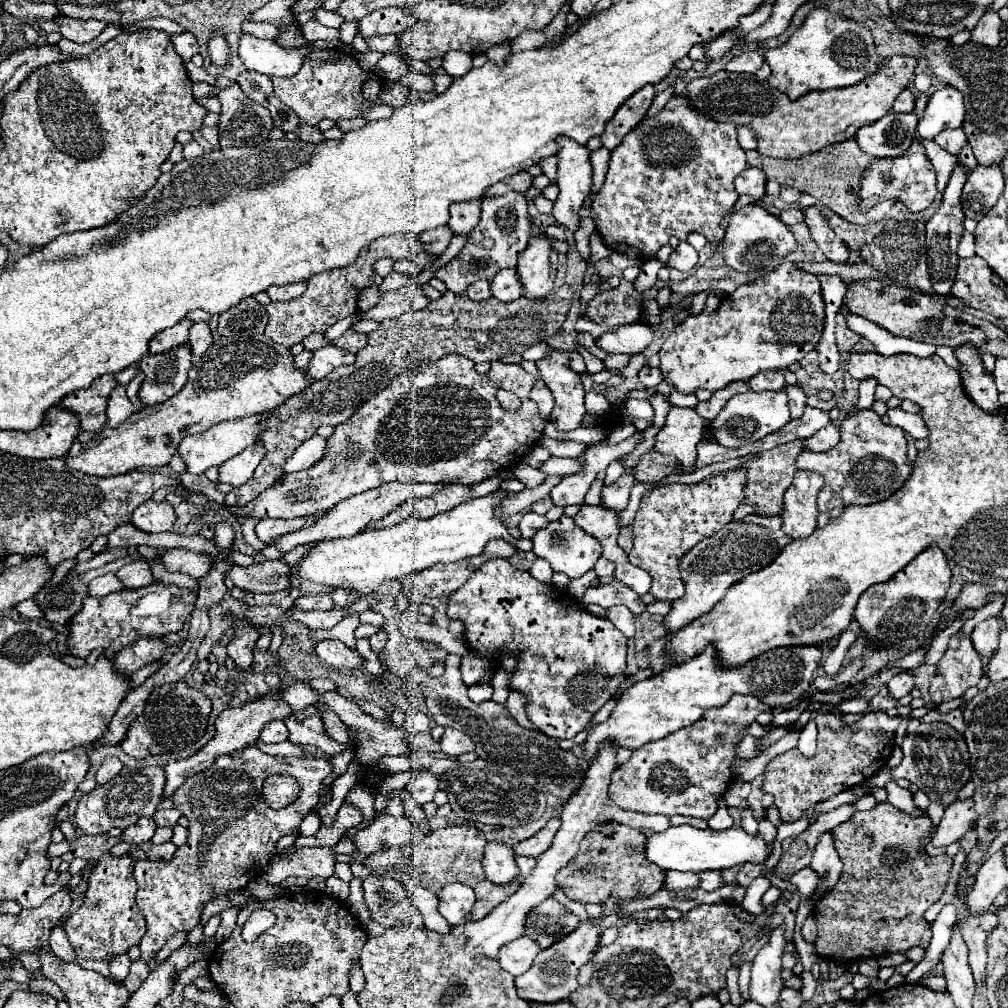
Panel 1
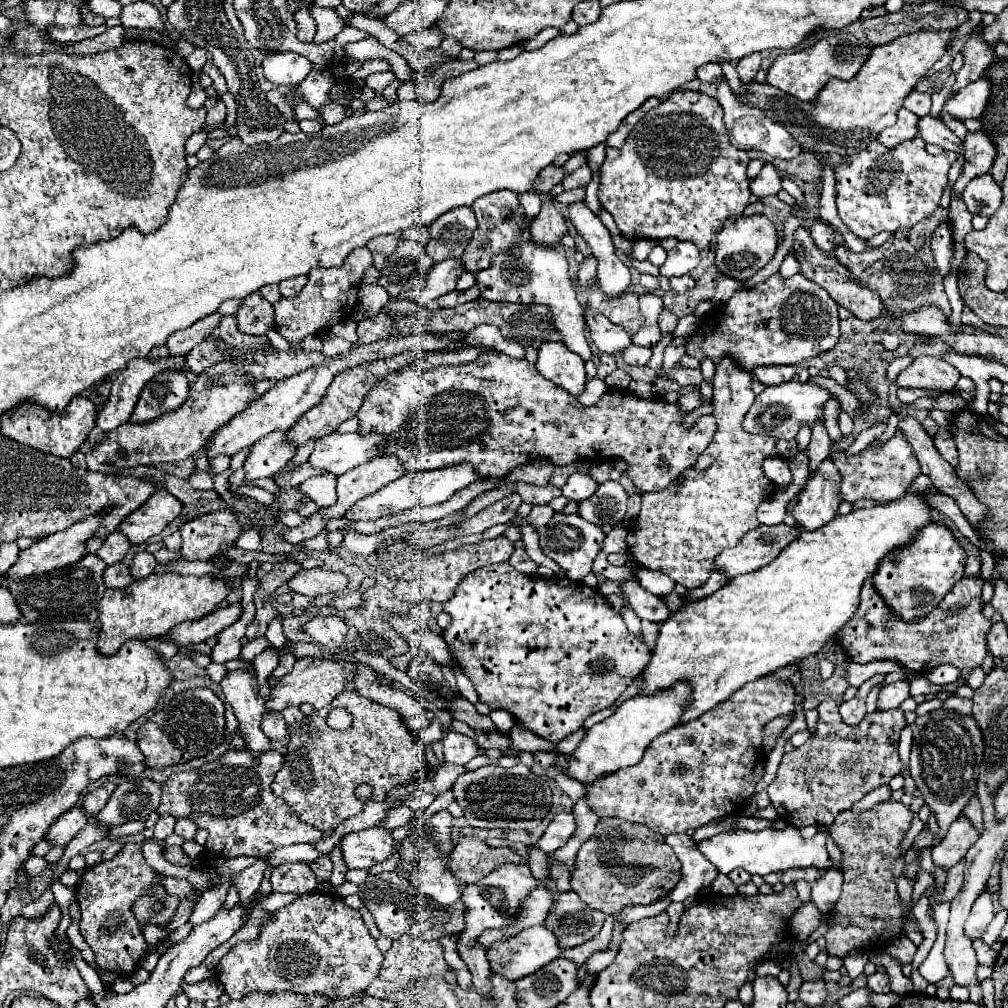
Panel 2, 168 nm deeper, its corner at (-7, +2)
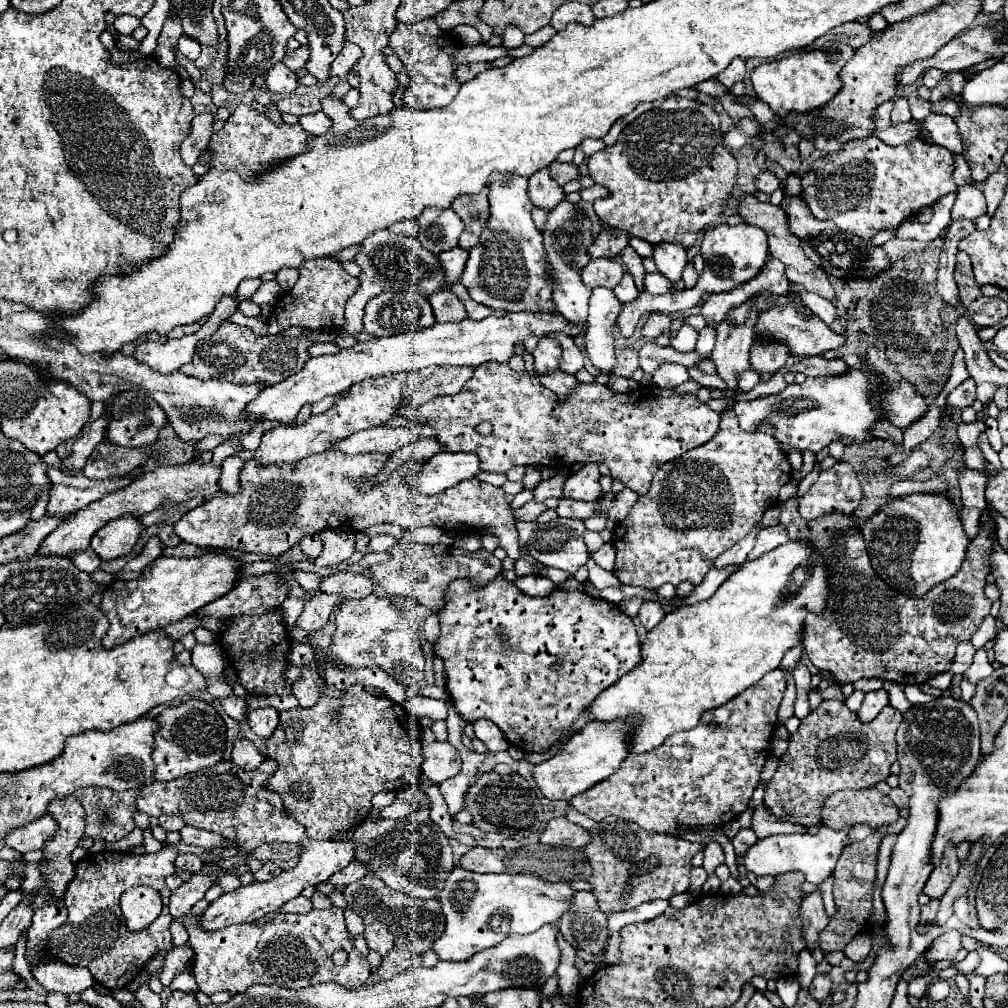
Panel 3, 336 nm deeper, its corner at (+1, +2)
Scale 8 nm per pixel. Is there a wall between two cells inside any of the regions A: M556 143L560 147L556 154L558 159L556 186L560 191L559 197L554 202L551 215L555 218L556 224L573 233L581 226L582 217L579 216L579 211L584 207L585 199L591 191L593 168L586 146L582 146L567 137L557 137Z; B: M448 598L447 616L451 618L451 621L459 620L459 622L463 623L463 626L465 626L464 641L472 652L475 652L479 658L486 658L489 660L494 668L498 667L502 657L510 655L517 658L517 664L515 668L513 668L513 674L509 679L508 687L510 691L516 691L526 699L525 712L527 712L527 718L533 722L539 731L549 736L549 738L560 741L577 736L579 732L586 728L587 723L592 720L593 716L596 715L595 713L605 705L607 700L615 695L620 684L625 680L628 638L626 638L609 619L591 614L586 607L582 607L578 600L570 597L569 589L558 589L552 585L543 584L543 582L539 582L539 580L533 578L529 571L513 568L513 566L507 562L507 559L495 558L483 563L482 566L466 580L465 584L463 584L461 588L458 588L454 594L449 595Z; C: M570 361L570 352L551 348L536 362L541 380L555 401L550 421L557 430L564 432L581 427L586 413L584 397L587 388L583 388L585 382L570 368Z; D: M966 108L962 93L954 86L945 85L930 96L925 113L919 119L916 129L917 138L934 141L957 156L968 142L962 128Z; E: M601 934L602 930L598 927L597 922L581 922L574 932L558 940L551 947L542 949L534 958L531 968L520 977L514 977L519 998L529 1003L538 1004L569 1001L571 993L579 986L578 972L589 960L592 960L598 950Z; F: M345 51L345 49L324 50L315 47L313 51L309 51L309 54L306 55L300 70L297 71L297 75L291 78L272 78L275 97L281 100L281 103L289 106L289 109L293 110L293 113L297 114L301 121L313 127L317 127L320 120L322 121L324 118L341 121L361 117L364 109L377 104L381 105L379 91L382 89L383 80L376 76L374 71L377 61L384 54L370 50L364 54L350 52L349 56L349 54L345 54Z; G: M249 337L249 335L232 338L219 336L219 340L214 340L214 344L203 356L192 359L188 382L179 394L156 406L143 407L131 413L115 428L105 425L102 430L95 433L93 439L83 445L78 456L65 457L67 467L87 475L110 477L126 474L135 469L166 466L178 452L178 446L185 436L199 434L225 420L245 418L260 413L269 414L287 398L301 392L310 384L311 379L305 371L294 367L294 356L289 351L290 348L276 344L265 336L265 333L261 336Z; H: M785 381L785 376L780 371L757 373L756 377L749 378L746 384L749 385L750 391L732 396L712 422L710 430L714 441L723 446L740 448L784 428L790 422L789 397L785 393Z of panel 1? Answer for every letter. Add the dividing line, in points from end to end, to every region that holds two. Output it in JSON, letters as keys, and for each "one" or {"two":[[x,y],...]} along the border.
{"A":"one","B":"one","C":"one","D":{"two":[[961,127],[943,129],[933,140]]},"E":"one","F":{"two":[[354,54],[353,57],[356,63],[362,69],[373,72]]},"G":"one","H":{"two":[[783,389],[762,390],[760,392],[756,392],[753,389],[750,390]]}}

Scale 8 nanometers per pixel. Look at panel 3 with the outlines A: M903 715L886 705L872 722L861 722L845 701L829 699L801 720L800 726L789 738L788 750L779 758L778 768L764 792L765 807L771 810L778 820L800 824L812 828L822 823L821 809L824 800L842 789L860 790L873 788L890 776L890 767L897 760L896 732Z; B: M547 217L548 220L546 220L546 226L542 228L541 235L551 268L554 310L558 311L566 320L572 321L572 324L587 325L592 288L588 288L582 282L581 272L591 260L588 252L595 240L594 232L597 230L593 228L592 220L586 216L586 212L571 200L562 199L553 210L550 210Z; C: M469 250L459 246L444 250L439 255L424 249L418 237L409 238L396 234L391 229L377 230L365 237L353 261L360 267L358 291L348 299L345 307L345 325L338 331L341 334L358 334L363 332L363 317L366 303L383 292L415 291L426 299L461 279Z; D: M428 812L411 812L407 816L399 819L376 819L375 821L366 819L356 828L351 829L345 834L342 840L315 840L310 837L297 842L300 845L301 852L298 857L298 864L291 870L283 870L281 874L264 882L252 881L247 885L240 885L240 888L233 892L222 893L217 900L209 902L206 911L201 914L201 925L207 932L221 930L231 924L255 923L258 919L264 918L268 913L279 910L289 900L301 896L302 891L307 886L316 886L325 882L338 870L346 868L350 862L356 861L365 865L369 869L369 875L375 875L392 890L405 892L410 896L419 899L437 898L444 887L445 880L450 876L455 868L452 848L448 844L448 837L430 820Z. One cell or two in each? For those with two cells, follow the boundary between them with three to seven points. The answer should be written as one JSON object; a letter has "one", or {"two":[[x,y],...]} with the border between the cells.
{"A":"one","B":"one","C":{"two":[[439,255],[439,263],[446,275],[447,285]]},"D":{"two":[[340,840],[350,841],[354,845],[353,860]]}}

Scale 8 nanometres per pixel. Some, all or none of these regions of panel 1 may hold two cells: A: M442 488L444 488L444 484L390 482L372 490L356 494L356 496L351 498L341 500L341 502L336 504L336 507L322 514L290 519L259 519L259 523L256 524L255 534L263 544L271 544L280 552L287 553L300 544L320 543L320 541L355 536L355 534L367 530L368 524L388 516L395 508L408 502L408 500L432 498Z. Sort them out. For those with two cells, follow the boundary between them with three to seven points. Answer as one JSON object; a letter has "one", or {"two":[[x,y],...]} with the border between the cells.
{"A":{"two":[[321,514],[320,517],[307,526],[282,534],[272,544]]}}

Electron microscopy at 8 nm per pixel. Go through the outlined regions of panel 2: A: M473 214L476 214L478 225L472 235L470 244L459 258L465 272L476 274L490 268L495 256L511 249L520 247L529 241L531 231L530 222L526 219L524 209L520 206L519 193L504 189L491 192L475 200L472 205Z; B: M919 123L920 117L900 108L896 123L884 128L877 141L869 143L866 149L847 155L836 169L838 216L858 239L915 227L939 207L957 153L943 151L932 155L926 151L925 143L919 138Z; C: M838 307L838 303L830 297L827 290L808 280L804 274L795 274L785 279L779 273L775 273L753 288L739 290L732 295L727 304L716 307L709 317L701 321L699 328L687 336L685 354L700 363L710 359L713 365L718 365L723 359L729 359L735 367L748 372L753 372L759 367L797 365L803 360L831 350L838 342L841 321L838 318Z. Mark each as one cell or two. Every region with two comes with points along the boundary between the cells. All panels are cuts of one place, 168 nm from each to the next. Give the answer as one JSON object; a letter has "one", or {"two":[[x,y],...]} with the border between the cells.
{"A":"one","B":{"two":[[918,137],[899,143],[891,148],[876,142]]},"C":"one"}

